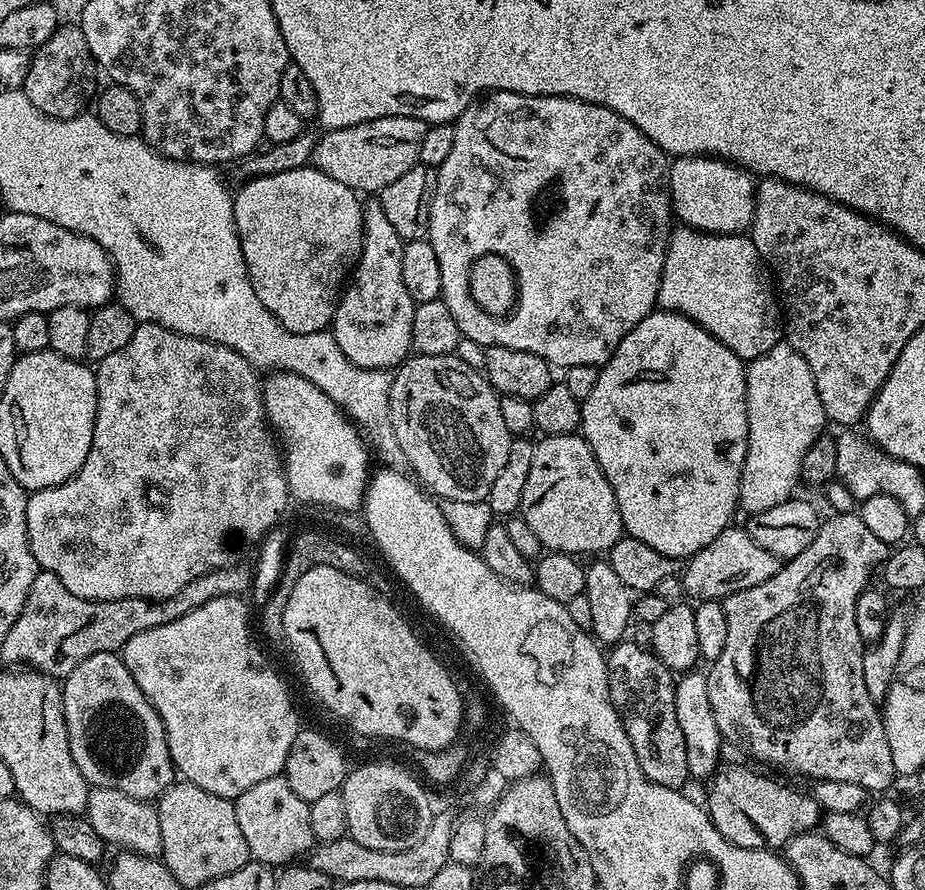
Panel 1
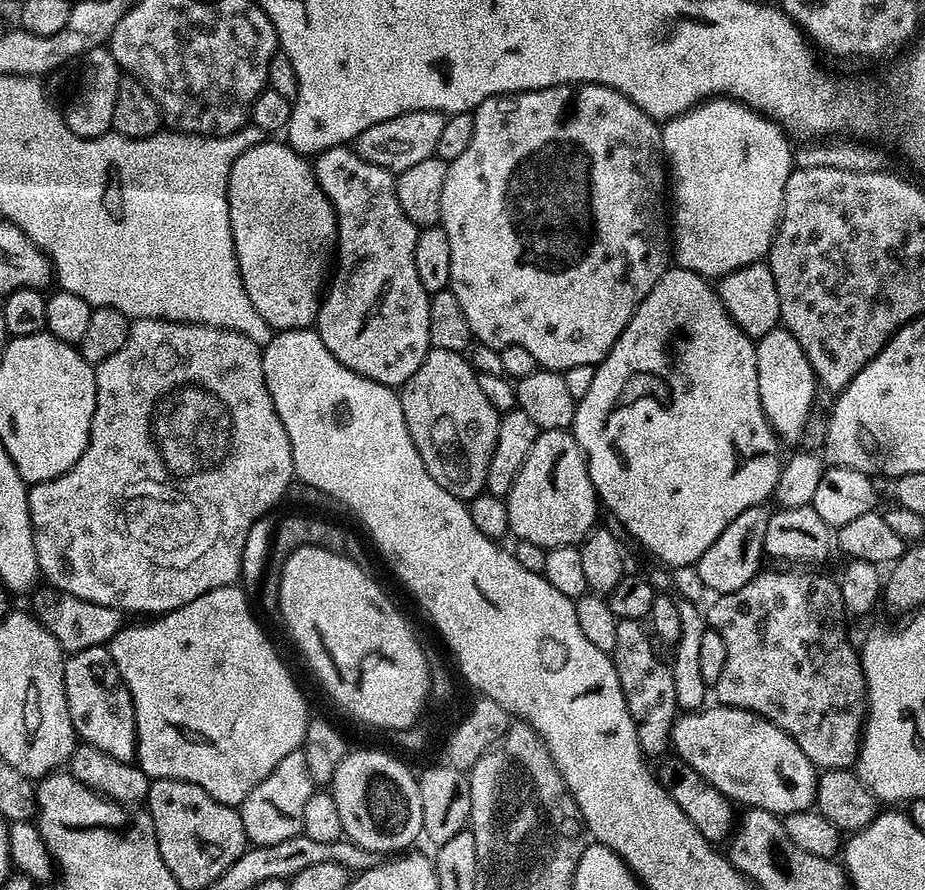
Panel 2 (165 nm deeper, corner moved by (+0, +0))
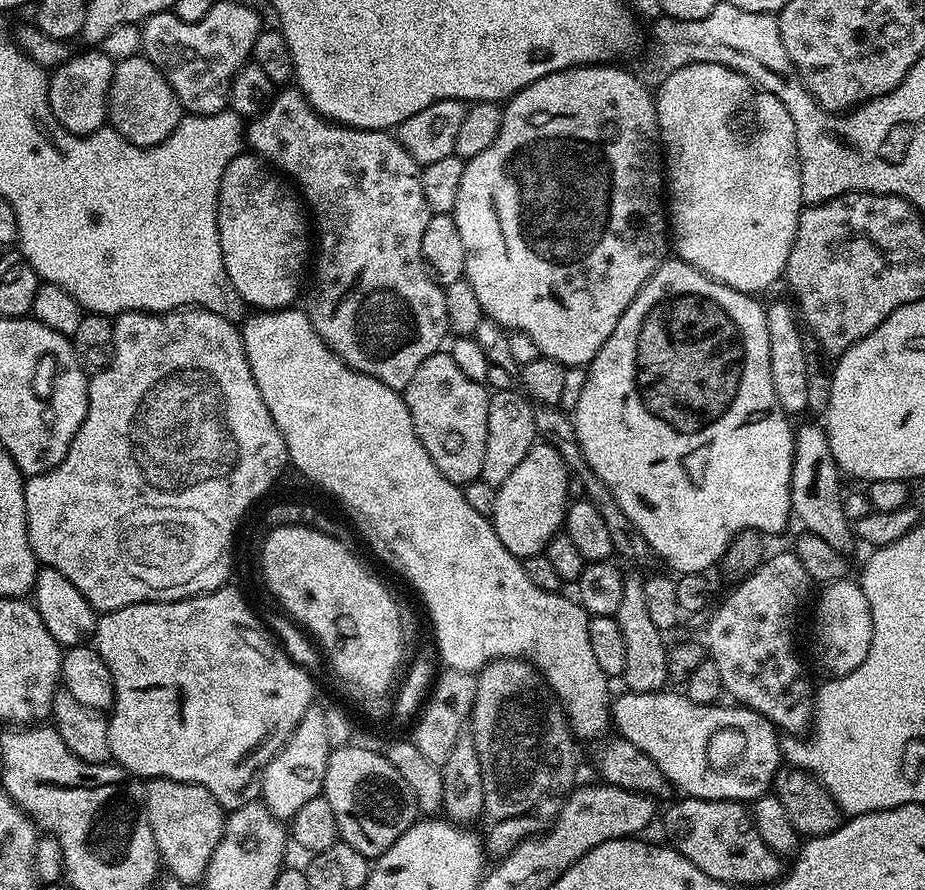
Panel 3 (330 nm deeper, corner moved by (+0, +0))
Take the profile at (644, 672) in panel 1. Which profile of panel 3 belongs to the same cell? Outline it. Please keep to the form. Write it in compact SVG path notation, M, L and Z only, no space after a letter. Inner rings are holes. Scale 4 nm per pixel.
M629 571L625 575L622 602L615 615L618 626L622 626L622 638L626 641L626 670L622 677L622 683L625 684L623 687L630 692L658 692L669 683L667 674L668 648L666 643L664 644L666 636L665 633L658 630L658 626L654 626L654 622L650 618L644 597L644 582L645 577L639 576L636 572Z

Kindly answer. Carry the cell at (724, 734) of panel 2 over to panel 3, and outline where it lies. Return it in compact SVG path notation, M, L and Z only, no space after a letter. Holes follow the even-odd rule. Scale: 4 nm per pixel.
M679 691L622 692L610 706L610 718L623 739L634 743L644 754L654 759L654 764L674 788L696 800L739 800L751 802L767 795L773 787L776 773L783 763L781 737L776 726L765 716L743 705L700 704L690 701Z

